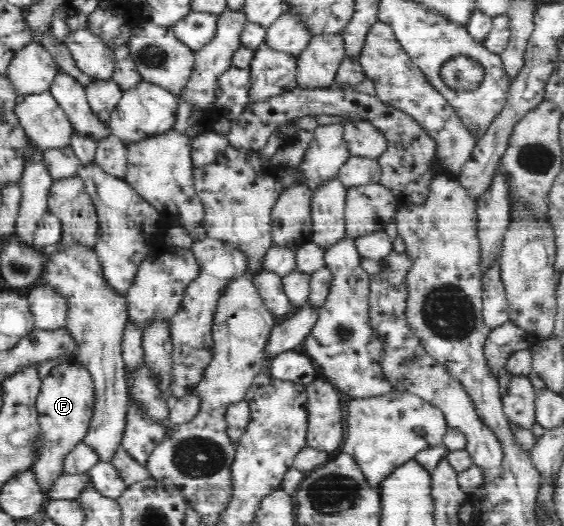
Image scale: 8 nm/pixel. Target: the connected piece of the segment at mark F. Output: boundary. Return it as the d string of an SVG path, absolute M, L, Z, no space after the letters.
M65 360L62 364L52 368L48 376L43 378L36 408L39 414L41 438L37 446L36 460L31 472L39 483L41 490L59 474L65 472L64 462L68 453L83 442L94 417L96 404L96 387L91 374L80 364L72 360Z

